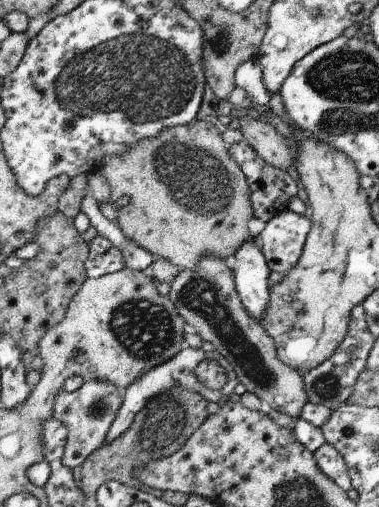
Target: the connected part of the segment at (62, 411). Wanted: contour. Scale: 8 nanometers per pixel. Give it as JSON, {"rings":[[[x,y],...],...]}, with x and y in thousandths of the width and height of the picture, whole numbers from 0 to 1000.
{"rings":[[[272,750],[219,753],[208,767],[177,773],[161,765],[137,795],[137,822],[156,828],[177,848],[164,911],[185,927],[208,921],[245,893],[274,878],[298,828],[319,803],[319,779],[303,757]]]}

